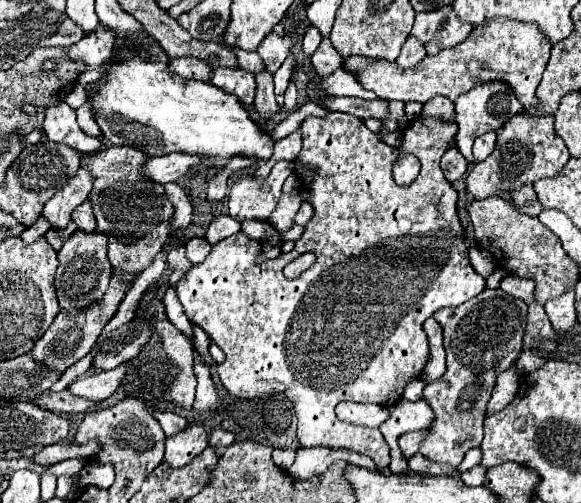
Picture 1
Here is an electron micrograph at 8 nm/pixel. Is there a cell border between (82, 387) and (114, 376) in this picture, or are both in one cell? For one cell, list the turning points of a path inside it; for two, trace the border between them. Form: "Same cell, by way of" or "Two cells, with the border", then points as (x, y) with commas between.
Same cell, by way of (98, 381)

